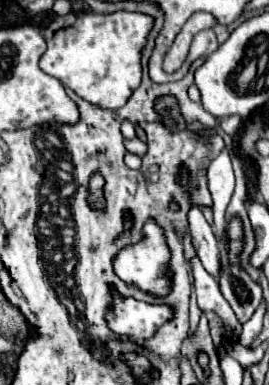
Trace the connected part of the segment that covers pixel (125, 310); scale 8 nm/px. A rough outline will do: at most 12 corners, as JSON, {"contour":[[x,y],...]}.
{"contour":[[112,291],[108,325],[116,335],[152,337],[172,317],[148,305]]}

